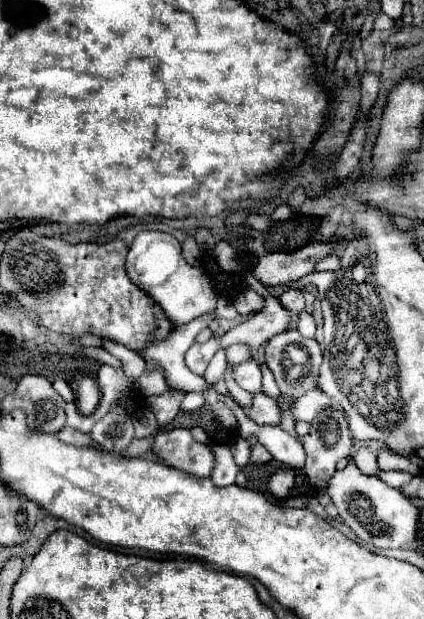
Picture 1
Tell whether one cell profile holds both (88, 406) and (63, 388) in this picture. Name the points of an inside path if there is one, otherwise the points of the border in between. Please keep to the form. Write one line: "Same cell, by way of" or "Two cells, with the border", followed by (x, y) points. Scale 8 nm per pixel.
Two cells, with the border (70, 379), (73, 383), (73, 388), (75, 390), (76, 401)

